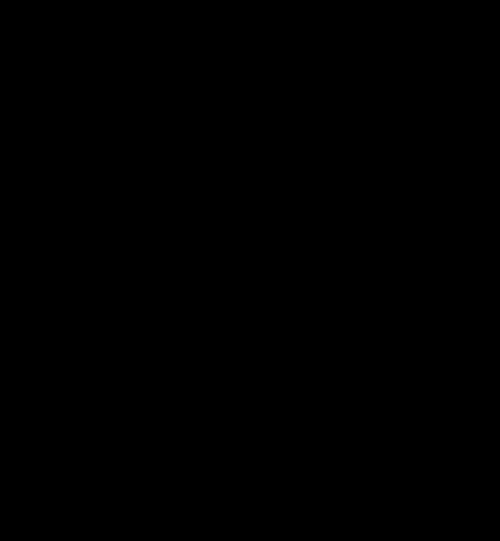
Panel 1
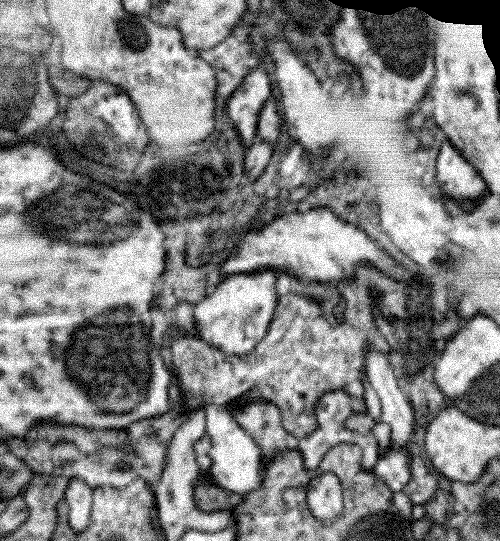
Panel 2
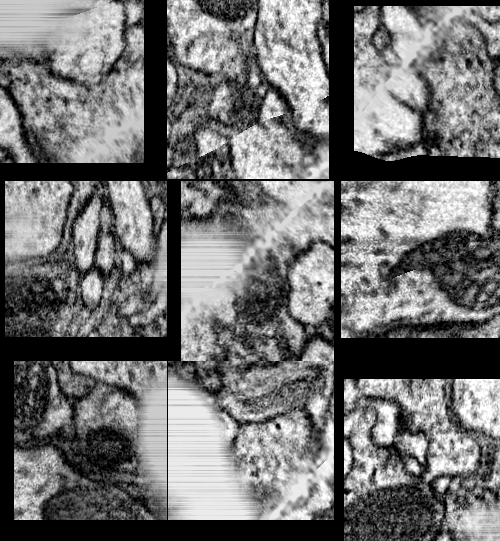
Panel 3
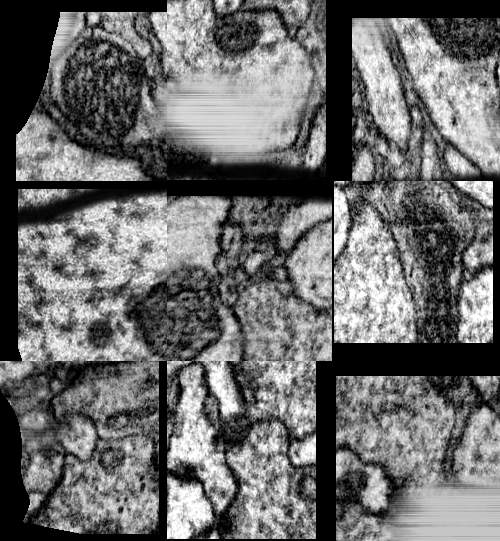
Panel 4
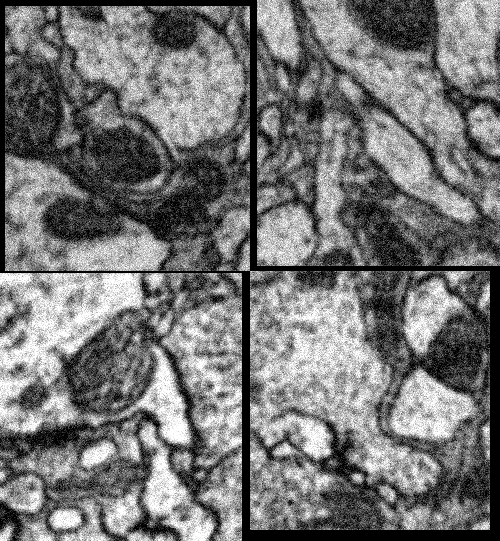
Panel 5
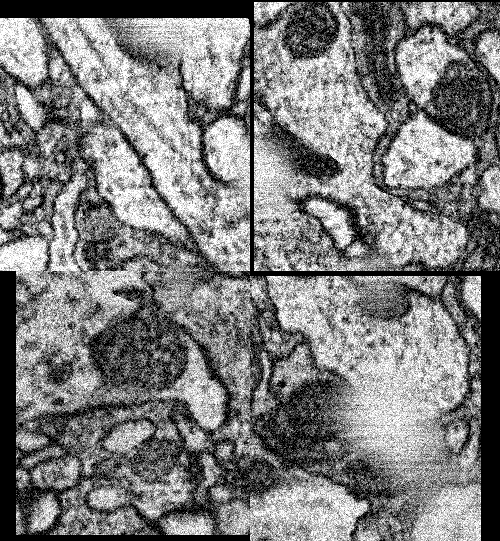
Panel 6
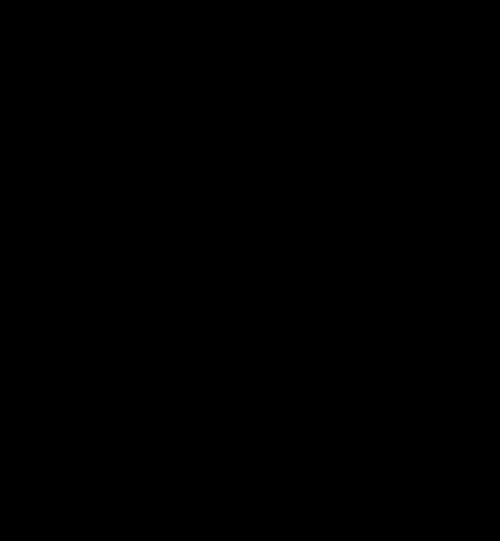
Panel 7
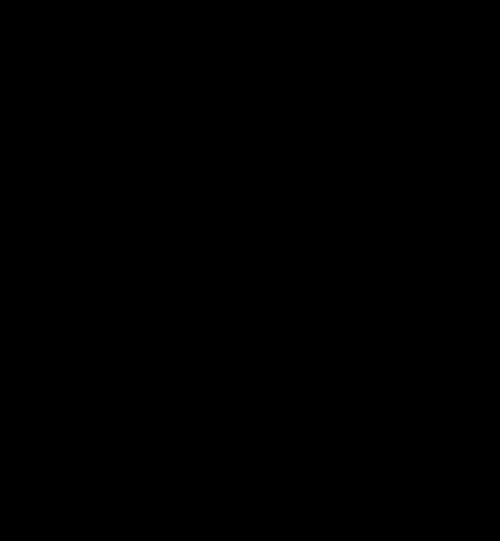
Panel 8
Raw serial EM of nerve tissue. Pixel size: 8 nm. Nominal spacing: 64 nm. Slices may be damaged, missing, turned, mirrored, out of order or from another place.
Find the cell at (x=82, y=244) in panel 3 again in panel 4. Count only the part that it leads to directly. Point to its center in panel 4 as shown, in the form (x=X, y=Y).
(x=320, y=132)

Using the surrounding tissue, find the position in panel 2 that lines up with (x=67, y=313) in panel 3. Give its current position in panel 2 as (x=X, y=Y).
(x=227, y=198)

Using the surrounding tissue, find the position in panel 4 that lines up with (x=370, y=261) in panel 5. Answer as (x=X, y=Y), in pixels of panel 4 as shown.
(x=400, y=238)

